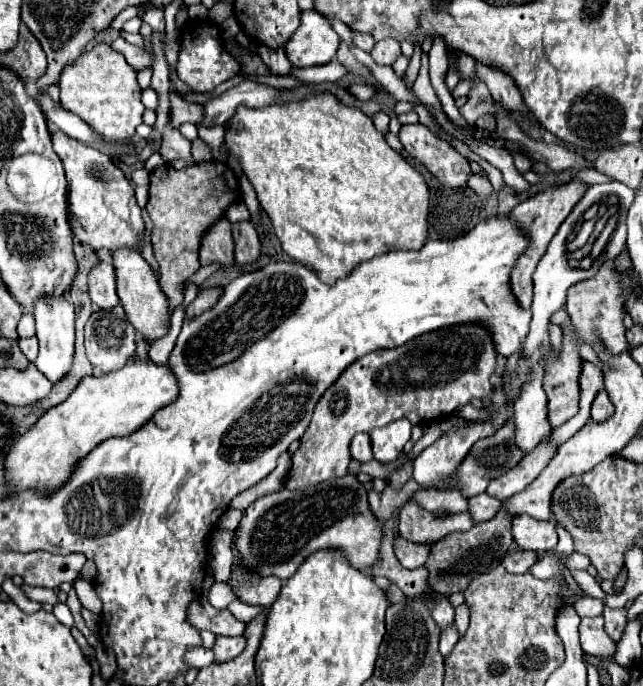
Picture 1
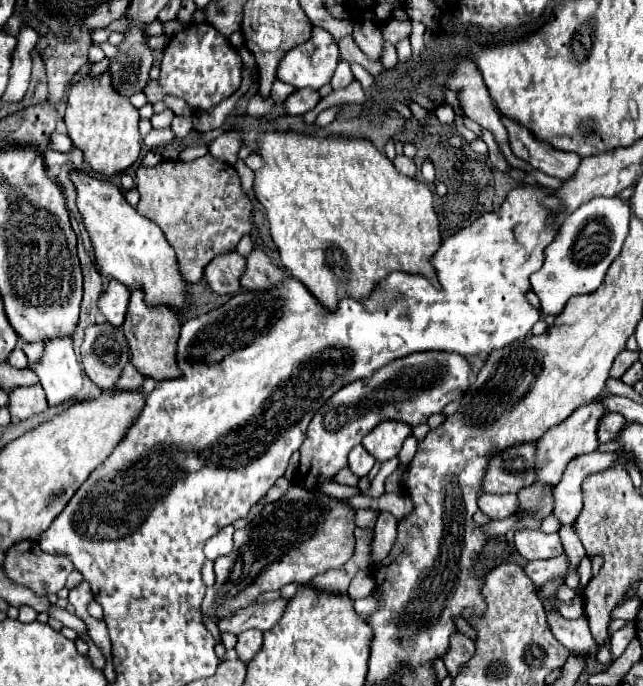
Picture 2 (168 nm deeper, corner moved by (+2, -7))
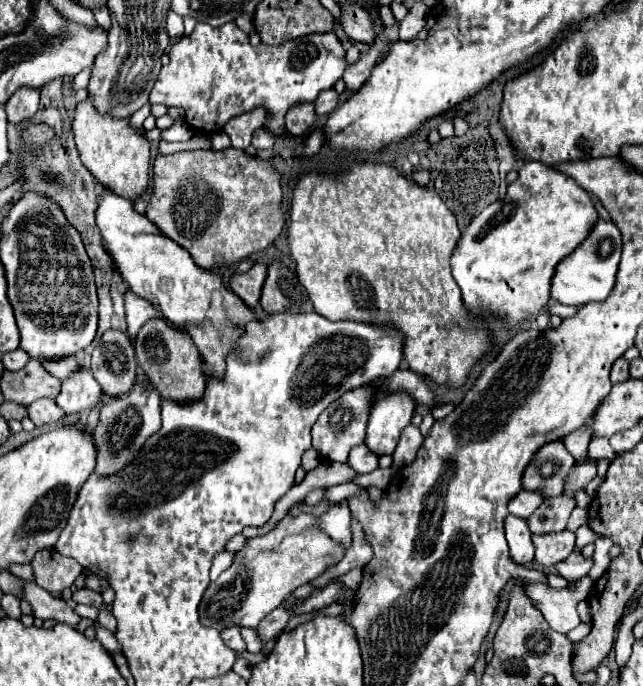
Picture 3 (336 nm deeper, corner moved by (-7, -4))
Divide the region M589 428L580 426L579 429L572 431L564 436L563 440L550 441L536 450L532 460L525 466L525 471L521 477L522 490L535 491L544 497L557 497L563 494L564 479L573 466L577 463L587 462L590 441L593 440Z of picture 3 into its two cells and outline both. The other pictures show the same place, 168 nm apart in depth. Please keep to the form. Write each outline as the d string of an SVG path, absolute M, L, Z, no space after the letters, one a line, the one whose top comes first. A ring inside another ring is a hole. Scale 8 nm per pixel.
M580 426L579 429L572 431L569 435L564 436L563 443L568 452L571 453L578 463L587 462L590 441L593 440L589 428Z
M563 440L550 441L536 450L521 477L522 490L535 491L544 497L563 494L564 479L575 461Z

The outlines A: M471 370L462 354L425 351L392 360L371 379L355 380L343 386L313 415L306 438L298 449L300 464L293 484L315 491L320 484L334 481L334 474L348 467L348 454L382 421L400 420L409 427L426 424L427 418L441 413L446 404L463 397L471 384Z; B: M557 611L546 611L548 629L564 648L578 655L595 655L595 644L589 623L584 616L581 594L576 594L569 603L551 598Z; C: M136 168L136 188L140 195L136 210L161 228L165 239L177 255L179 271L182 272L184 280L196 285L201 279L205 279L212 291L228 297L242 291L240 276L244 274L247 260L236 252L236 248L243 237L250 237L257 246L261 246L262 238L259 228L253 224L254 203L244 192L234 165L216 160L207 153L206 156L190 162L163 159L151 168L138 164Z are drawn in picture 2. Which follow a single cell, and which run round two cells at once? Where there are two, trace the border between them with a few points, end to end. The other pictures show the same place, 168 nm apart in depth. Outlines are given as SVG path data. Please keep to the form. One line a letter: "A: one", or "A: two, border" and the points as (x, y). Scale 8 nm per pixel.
A: one
B: two, border (557, 612), (571, 619), (583, 616)
C: two, border (235, 251), (217, 255), (203, 269), (204, 278)

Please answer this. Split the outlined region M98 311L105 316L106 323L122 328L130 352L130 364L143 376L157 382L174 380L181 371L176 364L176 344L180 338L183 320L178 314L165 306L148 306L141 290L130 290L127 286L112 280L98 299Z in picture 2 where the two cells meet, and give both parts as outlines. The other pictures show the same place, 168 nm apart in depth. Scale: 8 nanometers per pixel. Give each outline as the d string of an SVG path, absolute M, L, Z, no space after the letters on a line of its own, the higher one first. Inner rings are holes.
M112 280L98 299L98 311L105 316L106 323L122 328L130 301L131 291L127 286Z
M141 290L130 291L130 301L122 324L129 346L130 364L135 366L141 375L153 378L157 382L180 377L181 371L176 364L176 344L180 338L183 320L165 306L148 306Z

